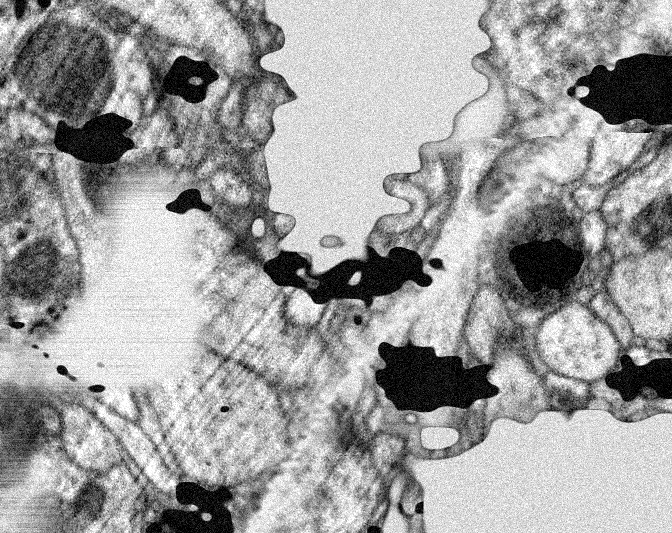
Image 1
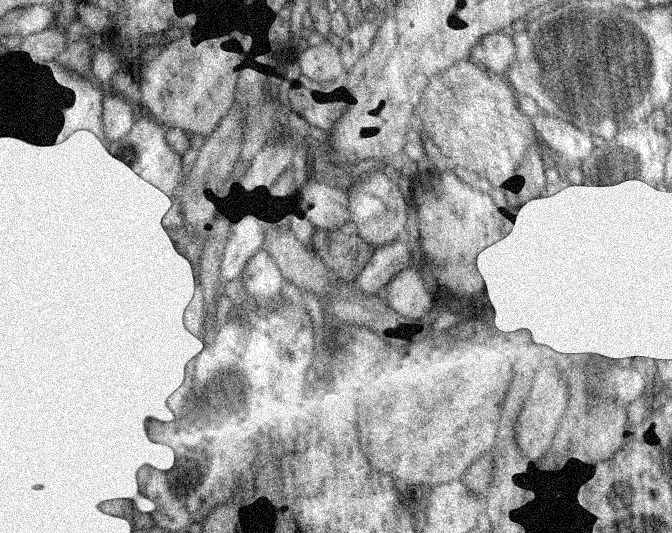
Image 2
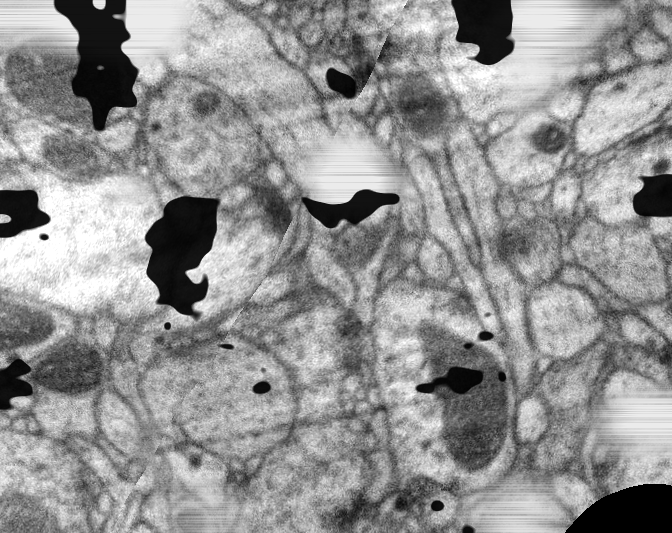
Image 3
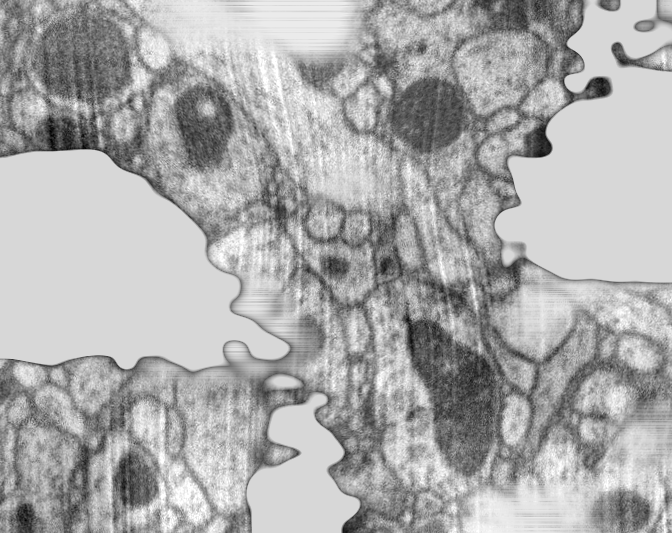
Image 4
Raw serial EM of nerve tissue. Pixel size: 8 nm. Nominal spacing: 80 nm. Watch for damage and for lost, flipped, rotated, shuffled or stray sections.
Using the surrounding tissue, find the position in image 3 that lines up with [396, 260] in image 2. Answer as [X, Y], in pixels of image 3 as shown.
[306, 252]

